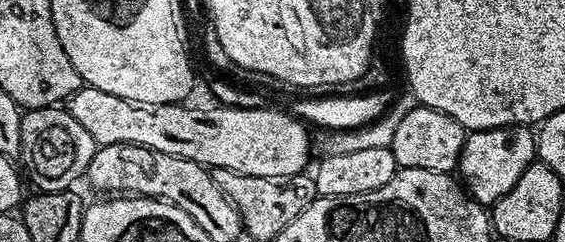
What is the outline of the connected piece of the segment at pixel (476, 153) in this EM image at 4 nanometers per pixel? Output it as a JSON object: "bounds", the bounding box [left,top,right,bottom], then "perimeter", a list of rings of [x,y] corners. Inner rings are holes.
{"bounds":[457,125,535,207],"perimeter":[[[506,125],[496,129],[477,129],[468,132],[463,138],[457,173],[472,199],[484,207],[490,207],[513,191],[517,179],[525,175],[535,160],[535,133],[528,126]]]}

